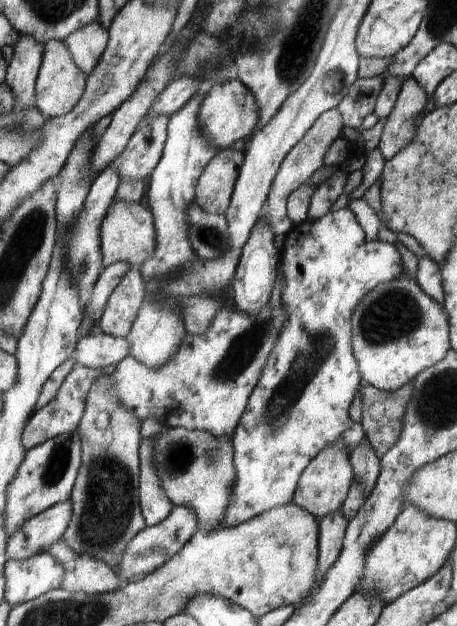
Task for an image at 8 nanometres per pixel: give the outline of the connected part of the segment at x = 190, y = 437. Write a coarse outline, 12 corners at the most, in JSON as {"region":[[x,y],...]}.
{"region":[[174,427],[156,465],[175,507],[219,529],[237,480],[233,435]]}

